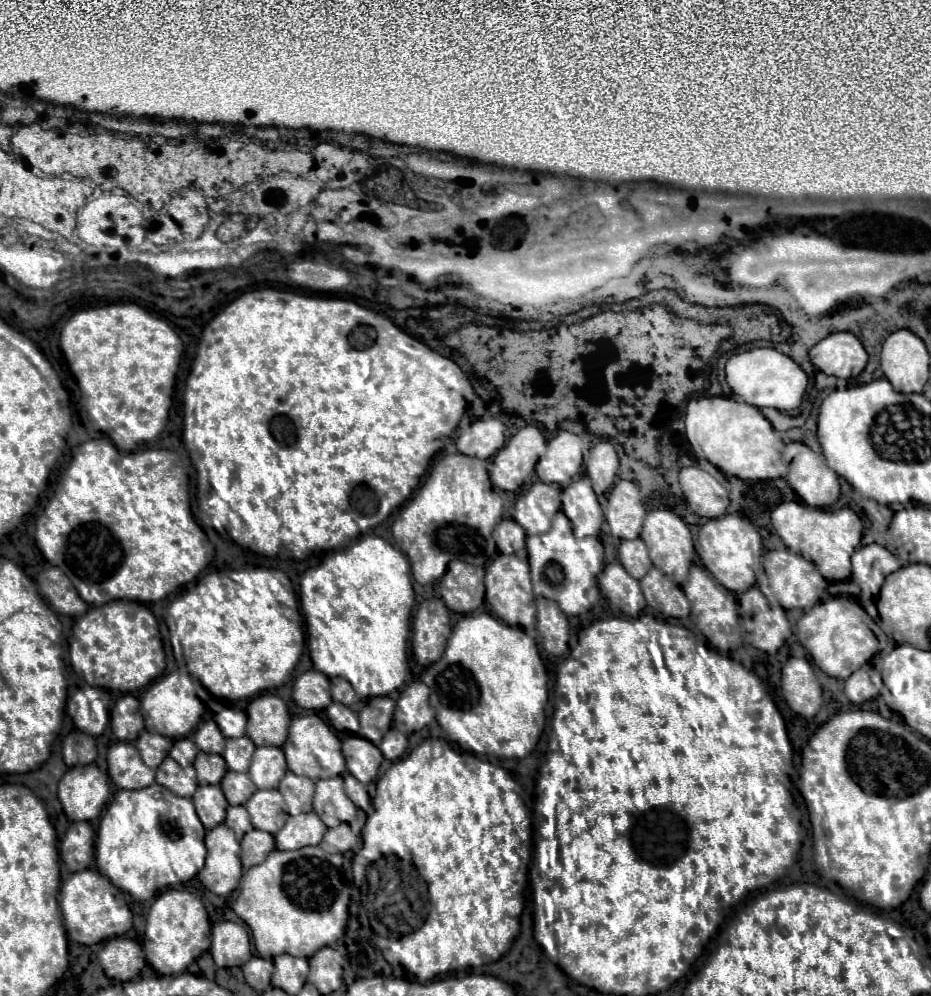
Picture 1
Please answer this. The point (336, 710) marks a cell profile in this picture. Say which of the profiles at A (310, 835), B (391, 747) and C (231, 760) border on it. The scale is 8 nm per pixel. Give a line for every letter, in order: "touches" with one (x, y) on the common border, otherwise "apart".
A: apart
B: apart
C: apart

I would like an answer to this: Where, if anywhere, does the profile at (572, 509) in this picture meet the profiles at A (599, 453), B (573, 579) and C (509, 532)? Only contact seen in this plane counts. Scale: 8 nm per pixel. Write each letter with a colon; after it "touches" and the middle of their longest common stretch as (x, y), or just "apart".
A: touches (590, 480)
B: touches (581, 537)
C: apart

